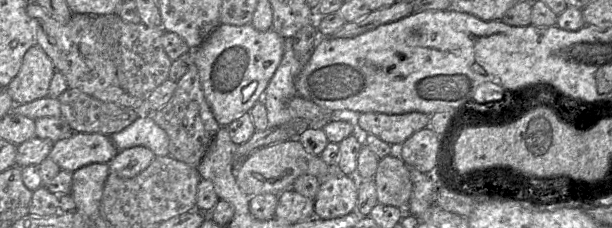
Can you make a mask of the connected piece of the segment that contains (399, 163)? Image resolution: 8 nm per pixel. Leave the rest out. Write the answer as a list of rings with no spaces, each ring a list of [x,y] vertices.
[[[397,151],[380,159],[374,181],[378,203],[407,209],[413,184],[409,167]]]

